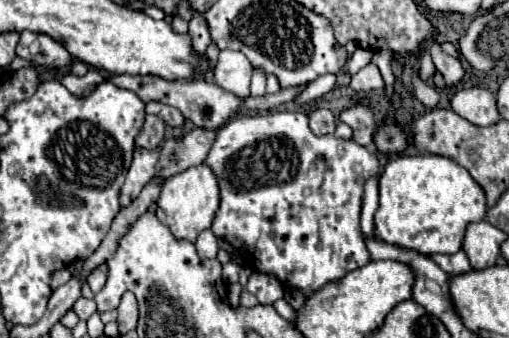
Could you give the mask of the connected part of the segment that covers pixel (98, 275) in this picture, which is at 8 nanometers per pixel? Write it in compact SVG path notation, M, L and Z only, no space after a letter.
M103 264L93 270L93 292L99 292L105 286L105 280L107 280L107 266Z

